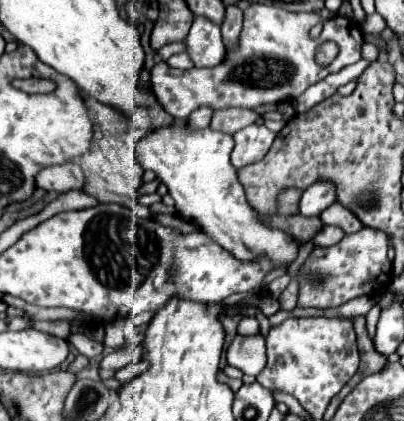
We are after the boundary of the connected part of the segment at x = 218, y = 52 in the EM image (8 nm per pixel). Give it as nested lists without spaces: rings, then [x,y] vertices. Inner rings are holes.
[[[195,16],[193,26],[185,38],[185,44],[187,54],[191,56],[197,68],[217,66],[225,58],[221,26],[211,24],[211,20],[203,20],[203,16]]]

